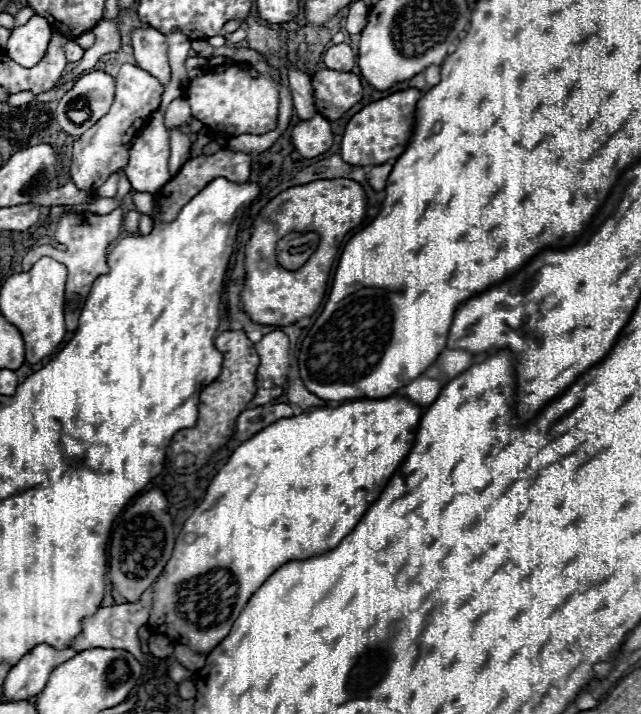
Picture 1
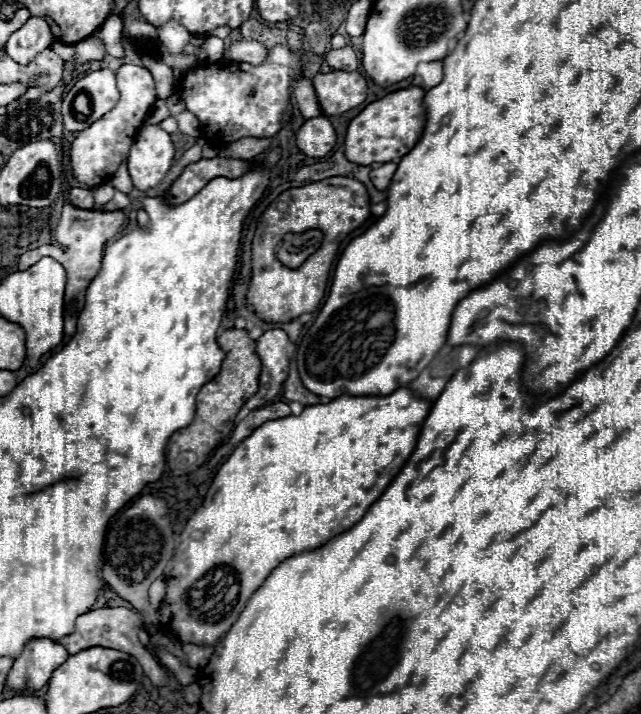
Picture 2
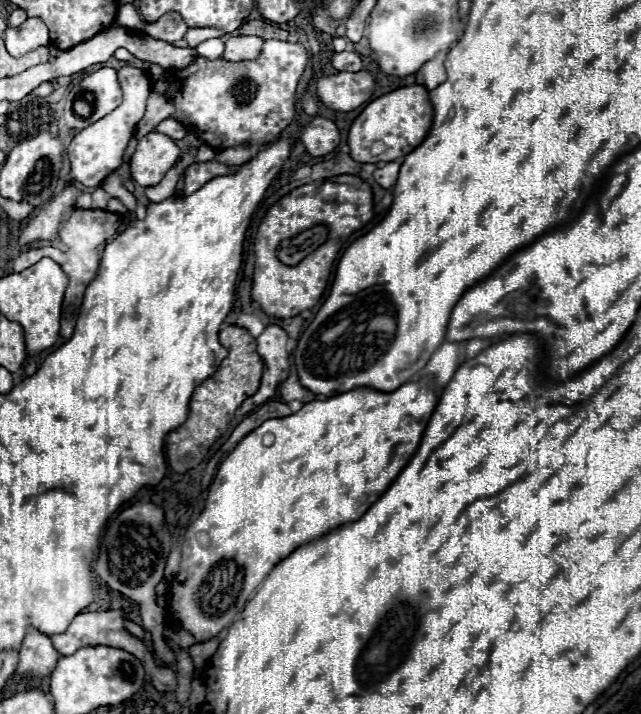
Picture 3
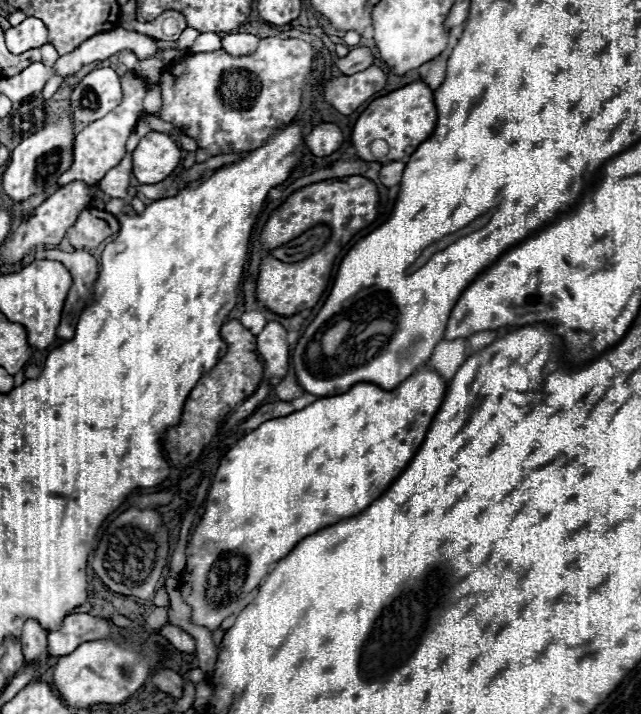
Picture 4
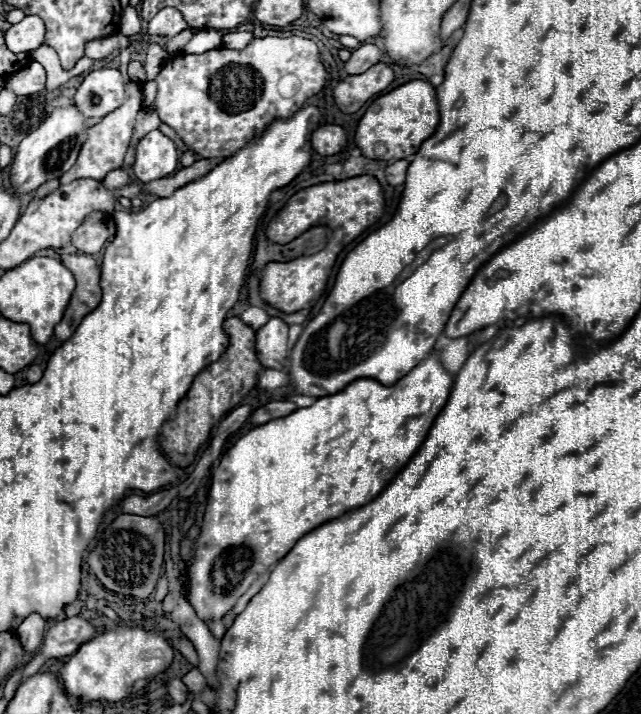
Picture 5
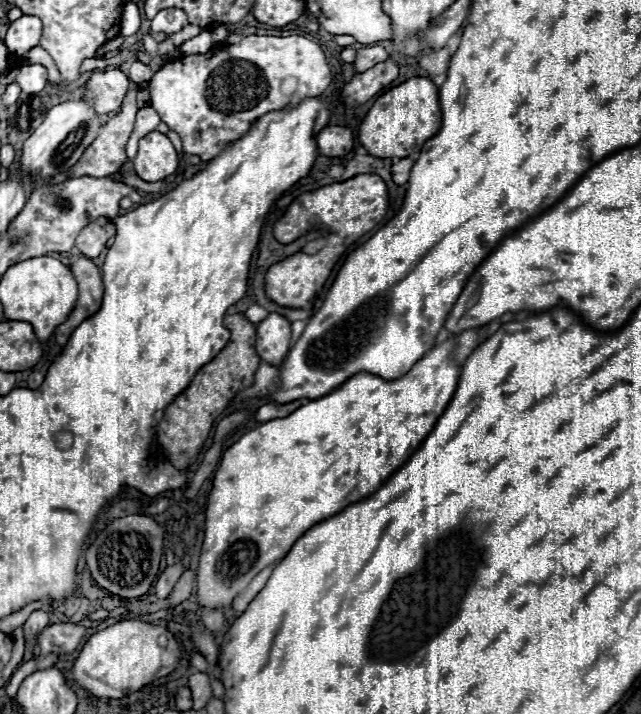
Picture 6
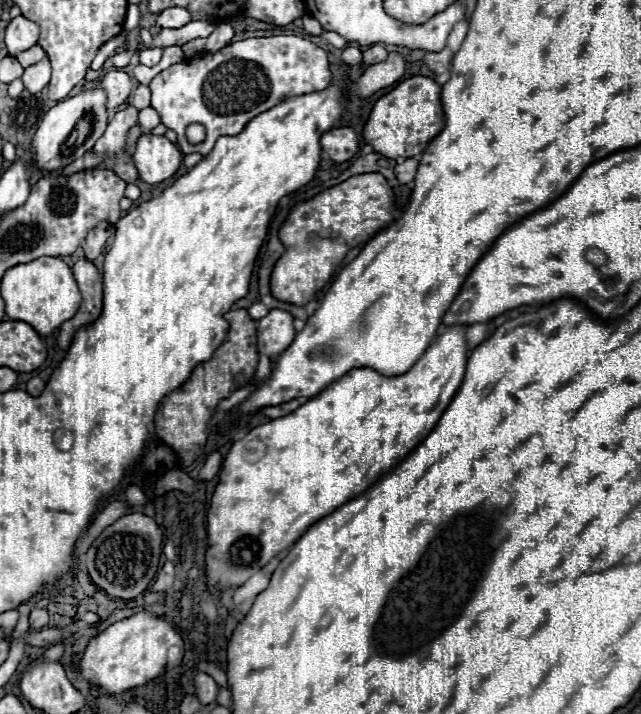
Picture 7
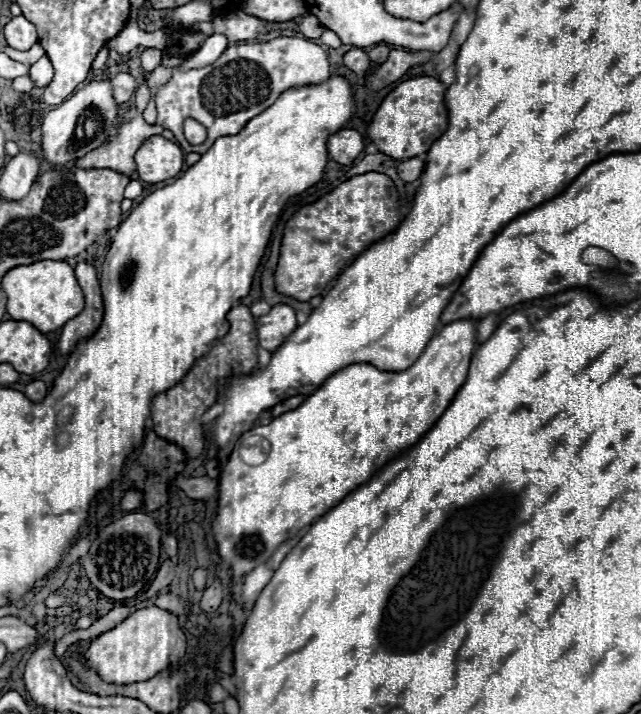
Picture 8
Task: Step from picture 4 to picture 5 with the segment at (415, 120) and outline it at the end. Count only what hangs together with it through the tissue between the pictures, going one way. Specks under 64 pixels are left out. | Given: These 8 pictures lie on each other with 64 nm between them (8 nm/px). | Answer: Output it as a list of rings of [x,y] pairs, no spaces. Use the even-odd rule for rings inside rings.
[[[410,80],[392,92],[376,98],[366,114],[362,116],[358,130],[356,130],[356,144],[360,146],[362,154],[366,158],[378,158],[374,154],[376,144],[386,146],[386,154],[382,156],[384,160],[402,160],[408,158],[410,154],[416,154],[420,144],[428,140],[440,124],[440,112],[438,112],[438,102],[436,102],[436,88],[426,82],[426,80]]]

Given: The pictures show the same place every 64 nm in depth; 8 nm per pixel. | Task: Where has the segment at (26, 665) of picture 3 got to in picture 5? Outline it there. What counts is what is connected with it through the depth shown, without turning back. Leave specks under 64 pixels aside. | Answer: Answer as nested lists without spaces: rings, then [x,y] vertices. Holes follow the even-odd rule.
[[[38,612],[30,614],[18,626],[18,630],[16,630],[16,634],[18,634],[24,650],[28,650],[28,652],[36,652],[40,648],[40,642],[42,642],[44,632],[46,632],[46,620]]]

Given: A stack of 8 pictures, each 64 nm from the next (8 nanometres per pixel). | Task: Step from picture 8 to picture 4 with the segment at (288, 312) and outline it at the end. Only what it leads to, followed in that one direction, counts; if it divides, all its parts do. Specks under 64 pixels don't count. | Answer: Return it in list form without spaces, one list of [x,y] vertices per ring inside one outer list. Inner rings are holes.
[[[268,322],[258,334],[258,356],[264,362],[264,380],[274,376],[286,376],[288,372],[288,342],[286,328],[278,322]]]

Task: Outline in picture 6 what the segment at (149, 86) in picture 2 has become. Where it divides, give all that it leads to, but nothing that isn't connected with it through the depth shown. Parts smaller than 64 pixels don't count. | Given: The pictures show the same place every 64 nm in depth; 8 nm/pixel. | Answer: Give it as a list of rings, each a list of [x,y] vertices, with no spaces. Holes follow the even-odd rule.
[[[130,90],[120,112],[114,114],[98,132],[96,140],[86,148],[80,162],[74,166],[70,178],[74,176],[110,176],[120,170],[126,162],[126,142],[134,128],[138,106],[136,90]]]

